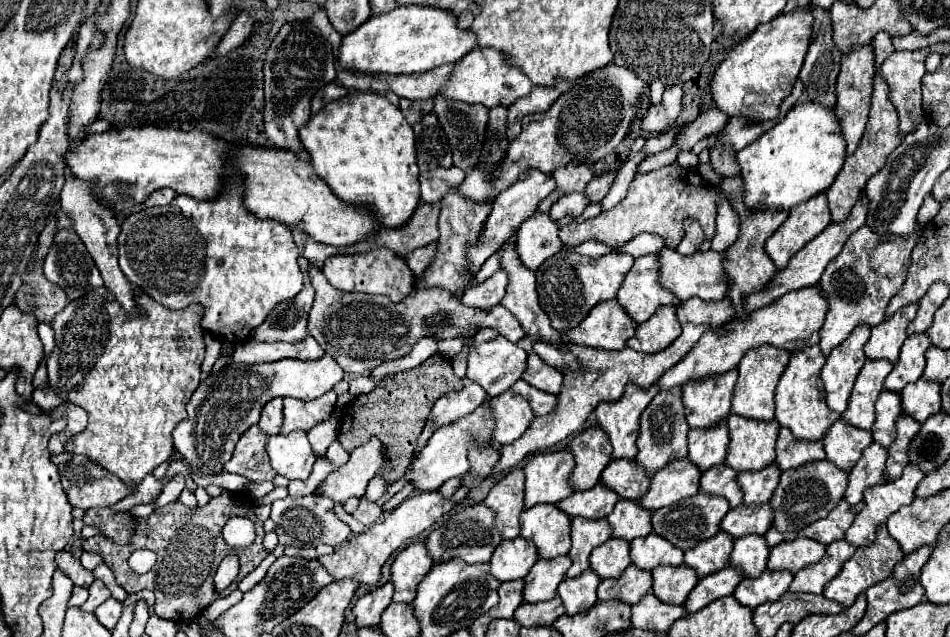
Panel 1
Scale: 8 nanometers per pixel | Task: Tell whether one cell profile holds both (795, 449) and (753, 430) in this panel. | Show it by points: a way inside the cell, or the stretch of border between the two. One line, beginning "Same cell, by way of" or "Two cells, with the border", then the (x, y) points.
Two cells, with the border (774, 463), (774, 461), (776, 460), (777, 438), (779, 435), (779, 430), (782, 427)

